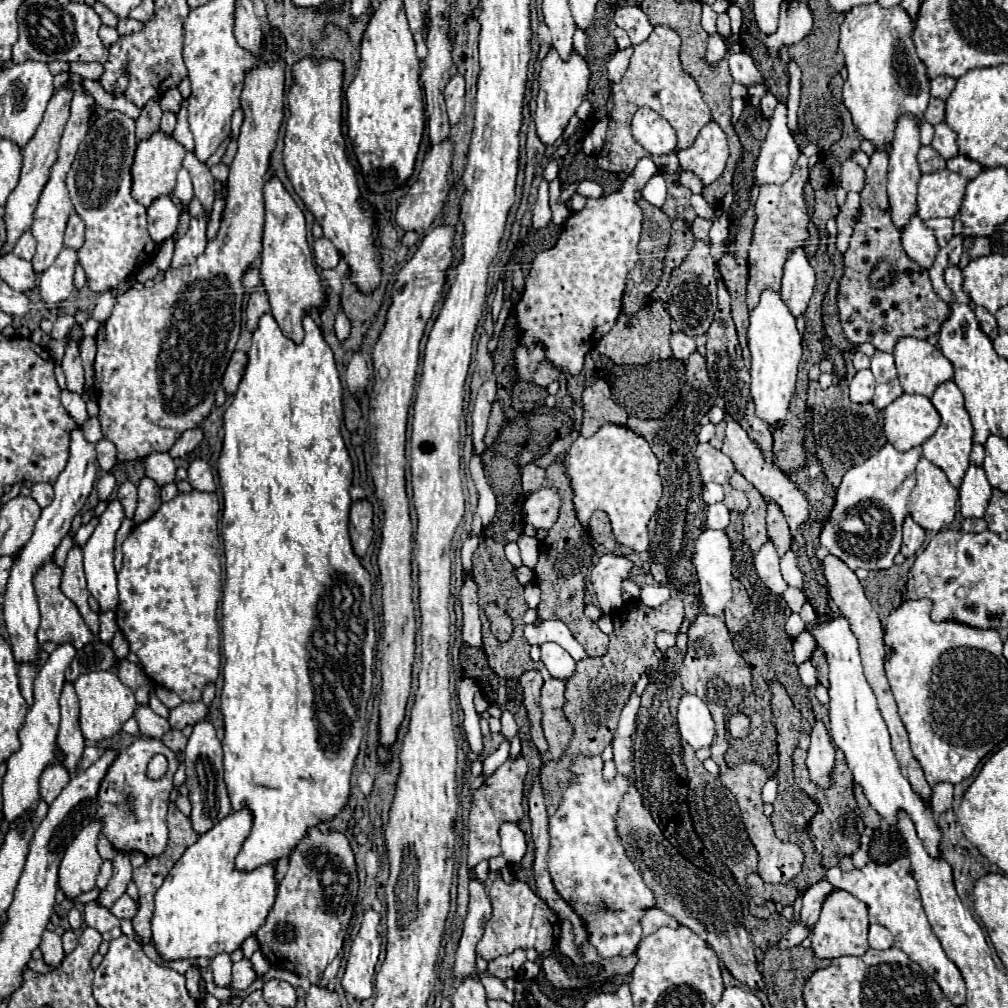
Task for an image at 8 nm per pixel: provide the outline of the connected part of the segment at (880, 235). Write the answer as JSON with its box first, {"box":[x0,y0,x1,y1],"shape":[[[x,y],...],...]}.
{"box":[838,150,948,352],"shape":[[[876,150],[870,156],[870,166],[866,168],[866,184],[860,192],[860,220],[854,226],[854,234],[850,238],[848,252],[844,254],[844,276],[840,280],[838,290],[838,308],[840,322],[846,338],[852,344],[870,342],[874,348],[892,352],[894,344],[904,336],[928,338],[940,330],[940,322],[948,318],[948,304],[934,292],[928,268],[920,268],[902,248],[900,230],[892,222],[890,204],[886,196],[886,172],[888,172],[888,150]]]}

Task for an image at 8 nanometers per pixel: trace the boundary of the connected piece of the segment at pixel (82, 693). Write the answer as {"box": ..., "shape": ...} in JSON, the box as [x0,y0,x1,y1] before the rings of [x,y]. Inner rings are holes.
{"box":[74,670,136,742],"shape":[[[108,670],[82,674],[74,682],[74,690],[80,700],[80,728],[82,728],[84,738],[90,742],[112,738],[116,732],[120,732],[122,724],[128,718],[132,718],[132,714],[134,714],[136,700],[134,700],[132,690],[126,684],[122,684],[116,674],[112,674]]]}

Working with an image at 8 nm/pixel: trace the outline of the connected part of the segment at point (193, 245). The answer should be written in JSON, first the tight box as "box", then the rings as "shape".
{"box":[172,212,208,268],"shape":[[[202,212],[202,216],[192,216],[188,232],[176,242],[174,258],[172,258],[172,268],[192,264],[196,256],[200,256],[206,248],[206,228],[208,228],[208,214]]]}

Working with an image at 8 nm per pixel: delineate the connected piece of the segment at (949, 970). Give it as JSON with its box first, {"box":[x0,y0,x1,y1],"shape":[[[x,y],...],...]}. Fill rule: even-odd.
{"box":[826,854,966,1006],"shape":[[[904,854],[900,860],[894,860],[888,866],[880,866],[876,862],[868,862],[862,870],[842,872],[838,866],[826,872],[826,880],[832,882],[836,888],[850,892],[858,900],[868,906],[868,920],[870,924],[880,924],[888,928],[894,936],[894,946],[908,954],[912,962],[916,962],[926,974],[930,974],[942,988],[944,996],[954,1004],[960,1006],[966,1002],[966,986],[958,966],[944,954],[940,940],[932,932],[932,926],[924,914],[920,892],[916,888],[916,880],[912,878],[908,856]]]}

